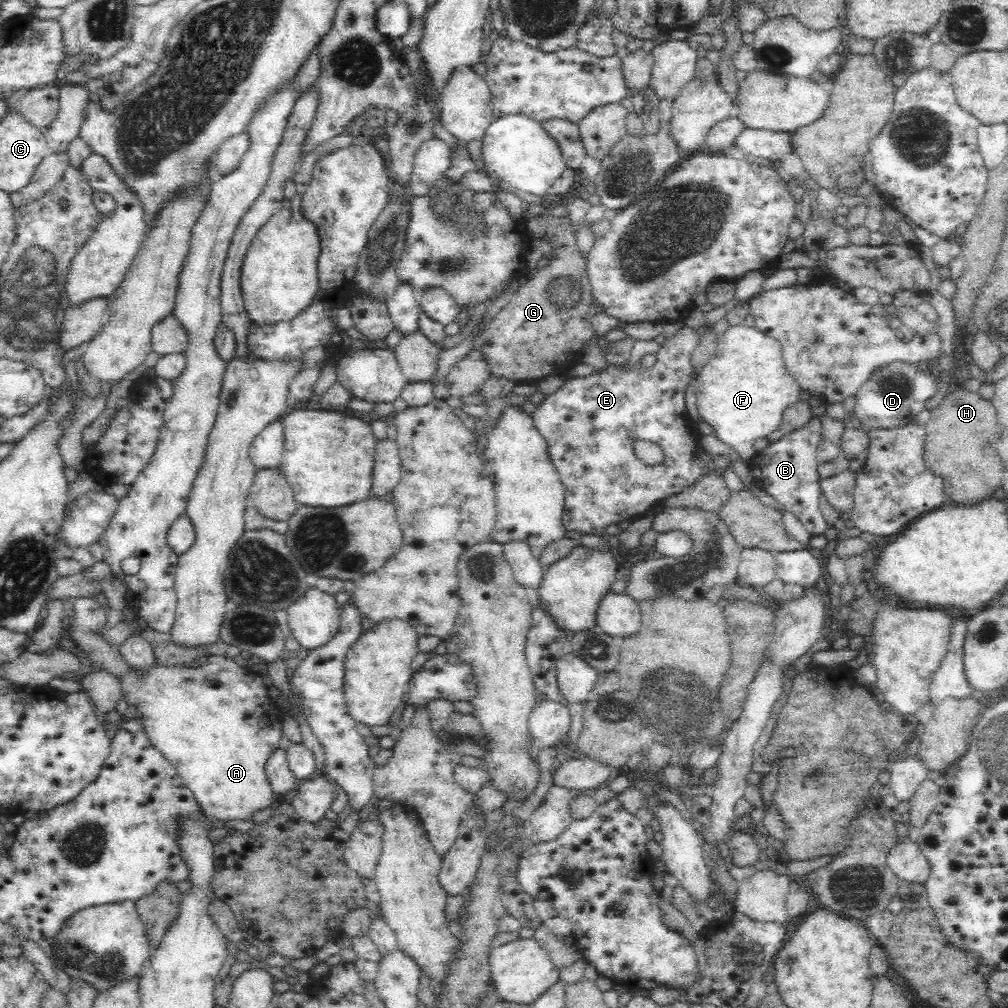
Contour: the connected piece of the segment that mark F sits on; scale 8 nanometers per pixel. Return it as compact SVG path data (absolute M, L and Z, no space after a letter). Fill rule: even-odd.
M746 324L732 326L719 335L717 350L702 368L697 389L697 410L703 422L710 424L716 437L735 450L742 461L749 464L757 453L752 444L758 438L767 437L778 429L784 411L800 401L800 385L788 373L783 360L783 348L778 339Z

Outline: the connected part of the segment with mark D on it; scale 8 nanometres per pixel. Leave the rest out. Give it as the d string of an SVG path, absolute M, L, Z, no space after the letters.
M896 360L878 366L855 394L855 418L860 420L861 428L866 431L891 429L914 423L916 415L926 409L926 401L936 394L938 384L937 374L918 369L912 363Z

